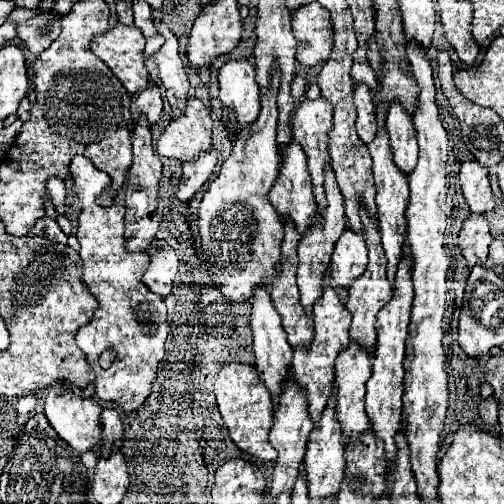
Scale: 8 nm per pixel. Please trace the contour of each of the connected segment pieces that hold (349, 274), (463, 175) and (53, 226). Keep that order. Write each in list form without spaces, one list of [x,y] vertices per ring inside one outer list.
[[[344,230],[340,240],[336,242],[332,264],[330,264],[330,276],[332,284],[338,288],[350,288],[354,278],[360,278],[360,274],[366,270],[368,264],[368,250],[364,244],[364,238],[352,230]]]
[[[476,160],[464,162],[458,176],[460,176],[462,194],[472,212],[484,214],[494,208],[494,196],[488,184],[488,170],[484,166],[480,166]]]
[[[42,218],[30,232],[30,236],[42,236],[42,238],[50,238],[58,244],[66,244],[68,242],[68,236],[60,230],[60,226],[56,224],[56,220],[52,218]]]

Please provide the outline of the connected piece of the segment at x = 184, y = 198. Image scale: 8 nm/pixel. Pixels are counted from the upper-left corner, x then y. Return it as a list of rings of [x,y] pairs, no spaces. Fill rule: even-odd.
[[[216,150],[204,152],[200,154],[200,158],[196,162],[184,162],[184,174],[180,178],[180,186],[178,186],[178,200],[180,202],[190,202],[192,196],[202,190],[202,186],[212,178],[212,174],[216,172]]]

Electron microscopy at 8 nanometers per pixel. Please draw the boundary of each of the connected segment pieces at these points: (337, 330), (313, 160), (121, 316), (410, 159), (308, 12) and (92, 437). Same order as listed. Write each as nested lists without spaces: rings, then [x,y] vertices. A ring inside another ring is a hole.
[[[326,286],[324,296],[314,306],[314,340],[308,348],[296,348],[294,350],[294,360],[292,360],[292,376],[294,376],[296,384],[300,384],[300,388],[306,390],[308,414],[314,420],[316,426],[318,426],[320,414],[324,412],[324,408],[328,404],[328,398],[334,390],[334,382],[332,382],[334,370],[332,370],[332,366],[336,362],[336,354],[340,354],[340,350],[346,350],[348,344],[350,344],[348,328],[350,328],[350,314],[348,314],[346,306],[340,302],[334,288]]]
[[[324,98],[318,100],[304,100],[294,112],[292,118],[292,138],[296,144],[302,146],[306,158],[308,158],[308,170],[312,178],[312,190],[318,204],[318,212],[324,214],[324,170],[332,168],[330,154],[328,154],[328,132],[332,130],[332,104]]]
[[[74,156],[72,160],[72,182],[76,198],[82,204],[82,212],[78,216],[78,232],[80,240],[80,258],[82,258],[82,282],[98,300],[96,314],[90,324],[82,326],[76,334],[78,348],[88,356],[92,370],[96,372],[96,394],[100,400],[118,404],[124,414],[132,414],[140,410],[146,398],[152,394],[152,384],[156,378],[156,370],[166,354],[166,338],[168,338],[168,312],[166,304],[160,296],[152,294],[142,282],[142,274],[148,268],[148,254],[130,254],[124,250],[124,213],[122,206],[102,208],[96,204],[96,194],[104,192],[110,186],[110,176],[100,172],[88,158]],[[104,350],[114,350],[114,362],[108,370],[102,370],[98,358]]]
[[[392,102],[386,116],[386,130],[392,146],[392,156],[402,174],[410,174],[418,162],[418,144],[412,118],[398,102]]]
[[[318,2],[298,8],[292,16],[292,30],[298,40],[296,60],[304,66],[316,66],[328,60],[332,52],[332,22],[328,10]]]
[[[68,381],[57,382],[53,385],[44,402],[44,416],[48,418],[50,426],[56,430],[56,434],[68,442],[78,454],[94,448],[100,444],[100,412],[102,406],[94,398],[82,398],[78,390],[74,390],[73,384]]]

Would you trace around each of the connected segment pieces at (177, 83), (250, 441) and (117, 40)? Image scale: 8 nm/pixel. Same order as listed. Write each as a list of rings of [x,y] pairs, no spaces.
[[[156,22],[156,28],[160,34],[164,34],[166,42],[154,54],[154,58],[158,62],[160,78],[166,88],[170,108],[172,108],[172,118],[178,118],[184,112],[184,106],[188,100],[188,86],[190,86],[188,74],[186,74],[186,68],[180,58],[180,44],[178,44],[176,36],[162,22]]]
[[[240,362],[226,364],[218,372],[214,384],[216,384],[218,392],[226,392],[226,398],[230,398],[230,400],[220,400],[218,408],[220,408],[220,414],[224,418],[226,428],[230,432],[232,442],[242,452],[246,452],[250,456],[256,456],[256,458],[262,458],[262,460],[274,460],[276,450],[268,442],[268,432],[272,428],[274,402],[272,402],[272,396],[266,390],[266,386],[260,382],[256,368],[250,366],[250,364],[240,364]]]
[[[114,26],[106,34],[100,34],[92,40],[90,50],[106,62],[106,66],[112,70],[112,74],[124,84],[128,94],[136,94],[140,90],[146,90],[150,84],[150,72],[146,68],[146,60],[142,56],[144,52],[144,36],[136,26]]]

